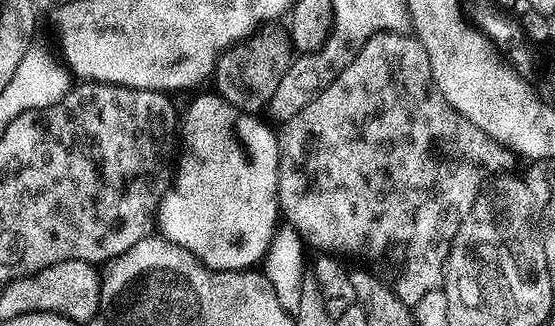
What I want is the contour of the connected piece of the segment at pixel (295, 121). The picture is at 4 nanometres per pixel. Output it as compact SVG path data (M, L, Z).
M377 33L364 43L364 47L360 47L356 59L352 59L352 63L348 63L348 67L344 67L344 71L340 71L340 75L336 75L336 79L332 79L332 83L320 95L313 97L302 110L281 126L278 133L278 208L285 224L302 234L303 240L318 249L316 251L344 249L348 253L362 252L386 284L392 287L394 294L403 303L413 307L430 291L443 288L446 260L462 227L462 221L473 211L487 184L485 181L489 177L509 174L506 172L513 167L514 161L516 162L516 154L507 145L501 145L499 141L492 139L492 135L480 131L480 127L476 127L472 119L460 115L460 111L456 111L456 107L452 107L452 103L444 99L434 83L432 67L428 63L428 51L424 51L417 37L405 33Z

